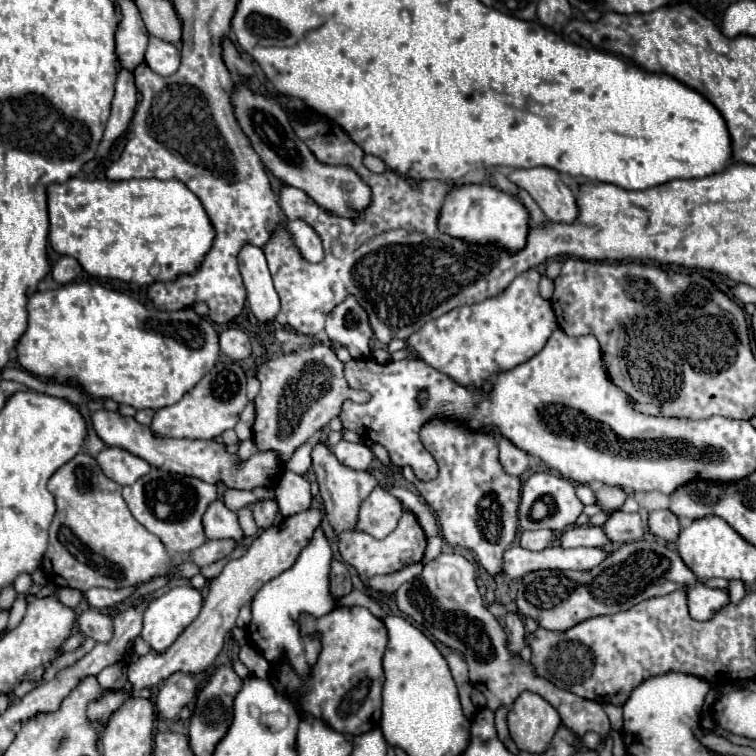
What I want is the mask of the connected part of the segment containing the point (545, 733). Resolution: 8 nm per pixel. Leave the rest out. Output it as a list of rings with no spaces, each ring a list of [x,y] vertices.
[[[524,691],[508,711],[508,727],[522,751],[544,753],[560,727],[560,715],[544,697]]]

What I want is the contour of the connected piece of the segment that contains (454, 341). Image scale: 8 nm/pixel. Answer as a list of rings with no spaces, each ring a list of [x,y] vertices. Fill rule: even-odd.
[[[536,269],[524,271],[496,299],[456,307],[454,311],[422,325],[408,337],[406,349],[416,351],[418,359],[446,373],[456,383],[478,389],[488,387],[496,373],[508,371],[534,357],[558,327],[550,301],[542,299],[538,293],[538,283],[540,273]]]

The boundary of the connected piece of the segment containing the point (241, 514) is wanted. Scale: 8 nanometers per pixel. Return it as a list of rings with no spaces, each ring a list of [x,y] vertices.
[[[242,507],[236,515],[238,515],[238,523],[240,523],[244,535],[246,535],[248,539],[254,539],[254,537],[258,535],[258,527],[256,527],[256,523],[254,523],[254,519],[252,519],[252,511],[250,511],[248,507]]]

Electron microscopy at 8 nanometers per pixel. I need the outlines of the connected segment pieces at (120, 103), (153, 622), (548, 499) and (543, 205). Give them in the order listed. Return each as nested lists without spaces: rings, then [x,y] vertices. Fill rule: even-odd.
[[[122,67],[118,73],[118,79],[116,79],[116,95],[112,101],[112,115],[106,123],[104,139],[98,149],[98,159],[102,155],[106,155],[110,145],[126,131],[126,127],[134,115],[136,103],[138,103],[138,91],[134,85],[134,75],[132,75],[132,71]]]
[[[190,585],[172,587],[164,595],[150,601],[148,609],[144,611],[144,627],[140,637],[146,639],[154,651],[164,651],[198,617],[200,609],[202,609],[202,593],[198,589]]]
[[[540,471],[540,473],[532,473],[524,487],[522,487],[522,497],[520,497],[520,511],[518,511],[518,517],[520,517],[520,527],[522,529],[552,529],[552,531],[564,531],[568,525],[574,525],[576,517],[582,513],[582,503],[578,501],[576,493],[574,493],[574,483],[564,479],[564,477],[558,477],[558,475],[552,475],[552,473],[546,473],[546,471]],[[542,501],[546,505],[546,517],[542,519],[534,519],[532,517],[532,507]]]
[[[550,167],[514,169],[508,179],[526,189],[550,221],[572,223],[576,219],[576,197],[572,189],[564,185],[558,171]]]

